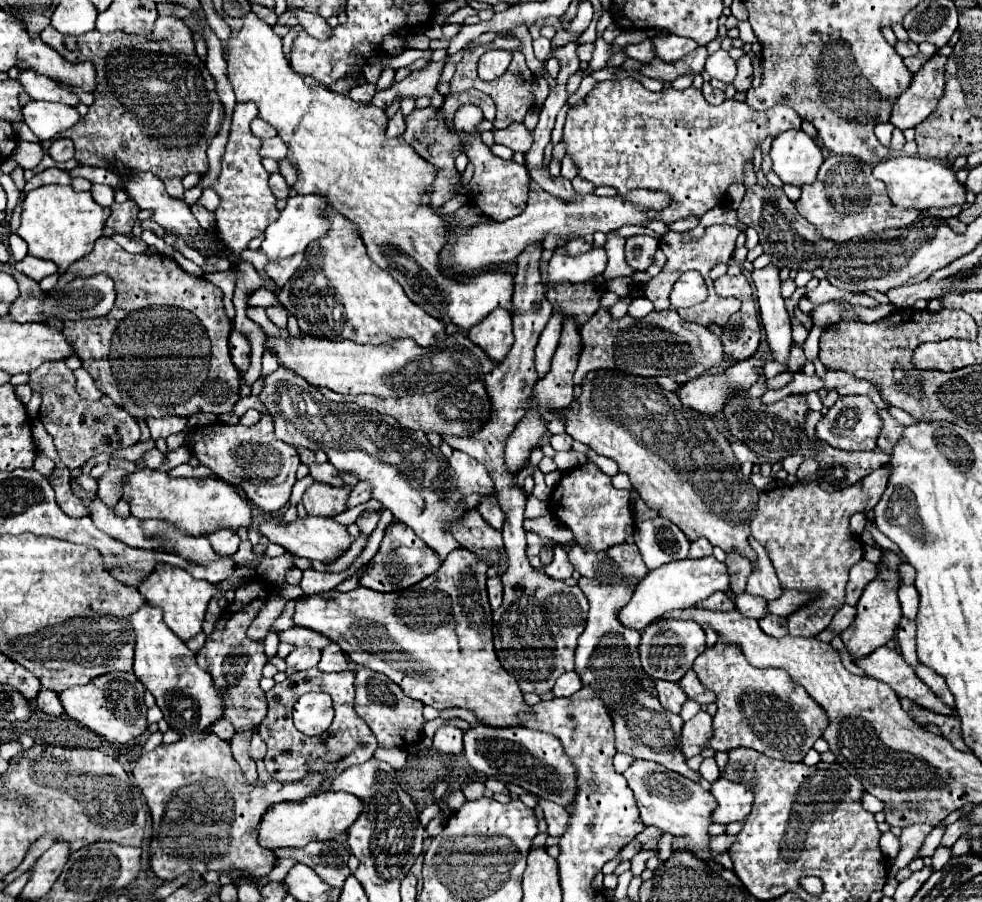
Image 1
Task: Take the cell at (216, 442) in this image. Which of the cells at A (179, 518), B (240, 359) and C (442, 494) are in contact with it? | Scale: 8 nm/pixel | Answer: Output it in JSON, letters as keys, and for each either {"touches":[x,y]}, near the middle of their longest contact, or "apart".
{"A":{"touches":[223,480]},"B":"apart","C":{"touches":[275,433]}}

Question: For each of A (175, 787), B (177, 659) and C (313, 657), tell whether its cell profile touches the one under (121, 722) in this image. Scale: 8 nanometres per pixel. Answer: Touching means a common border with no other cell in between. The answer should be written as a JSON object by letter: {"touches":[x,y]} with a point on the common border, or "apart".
{"A":"apart","B":{"touches":[139,680]},"C":"apart"}

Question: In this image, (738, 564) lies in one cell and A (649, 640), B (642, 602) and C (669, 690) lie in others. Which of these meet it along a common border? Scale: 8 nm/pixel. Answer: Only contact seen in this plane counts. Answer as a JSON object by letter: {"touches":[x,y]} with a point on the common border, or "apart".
{"A":"apart","B":{"touches":[727,574]},"C":"apart"}

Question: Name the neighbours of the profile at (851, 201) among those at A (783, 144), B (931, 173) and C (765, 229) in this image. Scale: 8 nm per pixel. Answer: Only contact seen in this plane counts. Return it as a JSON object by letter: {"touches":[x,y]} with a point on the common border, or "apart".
{"A":{"touches":[817,173]},"B":{"touches":[888,194]},"C":{"touches":[812,225]}}

